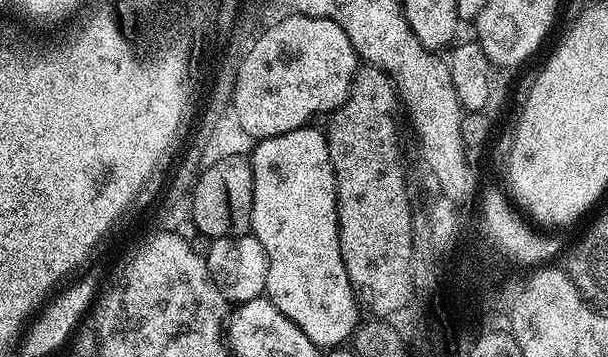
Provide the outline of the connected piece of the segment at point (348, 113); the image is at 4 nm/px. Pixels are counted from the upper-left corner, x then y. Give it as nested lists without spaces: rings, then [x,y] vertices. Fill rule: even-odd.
[[[361,65],[357,68],[357,74],[353,77],[353,84],[349,90],[347,101],[338,107],[336,111],[328,116],[327,138],[329,141],[329,152],[331,153],[331,165],[335,173],[337,182],[337,224],[339,225],[339,249],[343,257],[343,265],[347,269],[349,284],[353,287],[353,293],[357,296],[360,306],[365,307],[367,312],[374,316],[391,311],[398,304],[405,303],[409,297],[409,274],[411,258],[411,239],[412,239],[412,202],[409,191],[405,188],[405,171],[401,168],[401,151],[397,148],[397,119],[393,114],[399,107],[399,91],[389,74],[381,68],[372,65]]]

